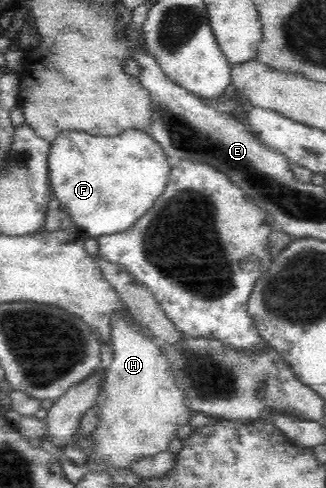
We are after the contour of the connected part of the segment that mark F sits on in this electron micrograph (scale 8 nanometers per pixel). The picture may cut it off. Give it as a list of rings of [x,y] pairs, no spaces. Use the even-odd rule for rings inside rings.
[[[137,128],[123,131],[119,135],[93,135],[86,131],[62,131],[58,139],[51,144],[49,165],[49,184],[61,202],[62,210],[70,214],[76,227],[90,237],[119,233],[134,226],[146,210],[162,196],[171,171],[169,158],[164,154],[160,144],[153,140],[149,131]]]

